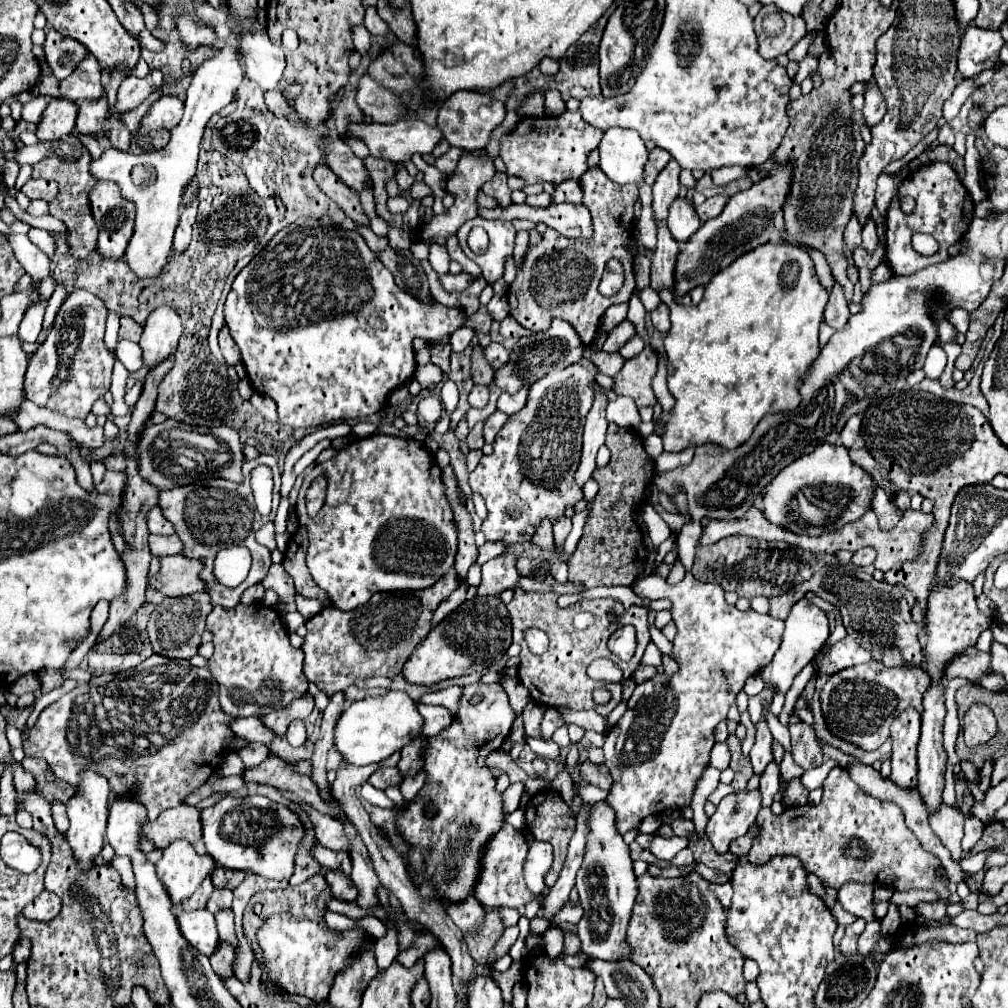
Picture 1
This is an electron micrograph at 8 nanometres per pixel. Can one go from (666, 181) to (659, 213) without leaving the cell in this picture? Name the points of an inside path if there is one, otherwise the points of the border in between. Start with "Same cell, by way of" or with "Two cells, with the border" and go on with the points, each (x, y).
Same cell, by way of (659, 198)

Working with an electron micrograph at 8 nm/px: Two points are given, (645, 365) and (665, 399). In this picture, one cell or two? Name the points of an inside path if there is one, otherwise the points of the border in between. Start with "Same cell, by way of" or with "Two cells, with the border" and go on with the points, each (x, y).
Two cells, with the border (653, 348), (654, 353), (656, 353), (657, 355), (657, 369), (656, 374), (652, 379), (652, 389), (654, 390), (654, 395), (656, 396), (657, 403)

